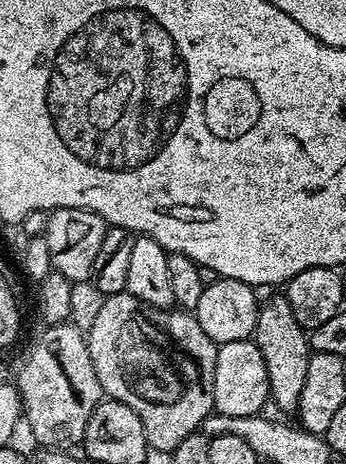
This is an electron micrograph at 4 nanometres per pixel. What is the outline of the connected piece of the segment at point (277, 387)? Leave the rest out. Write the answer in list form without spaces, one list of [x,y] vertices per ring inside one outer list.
[[[283,293],[260,302],[260,311],[256,321],[254,341],[262,360],[266,360],[266,376],[271,405],[280,410],[299,411],[302,387],[306,385],[306,368],[310,357],[308,334],[294,320],[290,309],[290,300]]]

